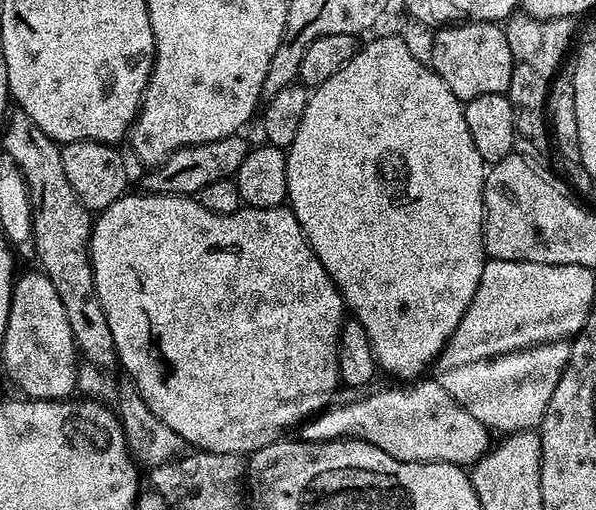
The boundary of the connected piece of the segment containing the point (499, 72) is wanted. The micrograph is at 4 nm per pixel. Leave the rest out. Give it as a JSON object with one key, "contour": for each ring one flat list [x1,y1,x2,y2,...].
{"contour":[[494,22,447,24,434,31,429,65,453,96,466,103,477,96,506,94,513,76,513,56,509,52,507,31]]}

